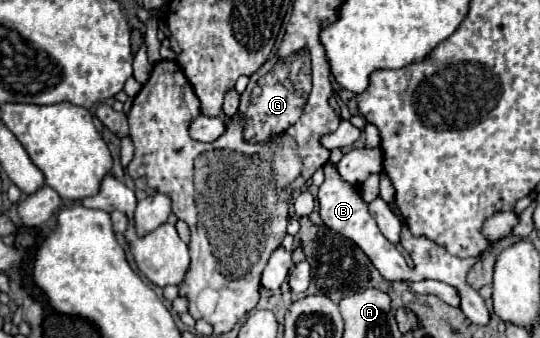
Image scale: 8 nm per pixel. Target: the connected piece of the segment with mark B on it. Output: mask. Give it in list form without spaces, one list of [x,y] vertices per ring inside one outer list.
[[[328,162],[324,166],[324,174],[326,180],[322,182],[320,190],[318,190],[318,202],[320,202],[320,218],[324,222],[326,228],[330,228],[332,232],[354,240],[356,246],[370,258],[370,262],[374,264],[374,268],[386,278],[386,280],[410,280],[408,278],[408,264],[404,260],[404,256],[398,252],[398,248],[394,244],[390,244],[384,234],[380,232],[376,220],[372,218],[372,214],[368,212],[368,204],[362,200],[358,188],[354,184],[348,184],[346,180],[342,180],[340,172],[336,172],[336,164]]]

